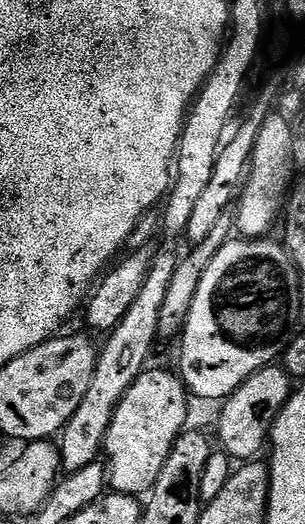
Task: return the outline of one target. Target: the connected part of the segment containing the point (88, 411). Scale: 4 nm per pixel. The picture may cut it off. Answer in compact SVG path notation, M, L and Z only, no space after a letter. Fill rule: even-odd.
M164 246L160 250L160 254L158 250L158 253L152 259L152 267L146 276L146 284L142 284L142 292L138 292L130 312L126 312L126 316L122 316L118 328L114 328L111 334L107 335L105 342L108 343L99 347L96 367L94 368L94 380L90 380L90 388L86 388L86 396L82 400L82 404L78 404L78 412L74 412L74 416L70 416L70 420L64 426L58 438L60 465L68 474L73 474L90 464L94 464L101 457L106 432L110 428L110 420L114 416L122 396L126 396L126 392L132 387L134 380L138 380L138 376L143 374L149 365L148 357L151 356L152 349L155 348L156 342L158 343L160 338L158 316L162 312L162 303L166 301L166 291L170 289L170 280L176 271L177 261L178 253L176 254L174 247Z

